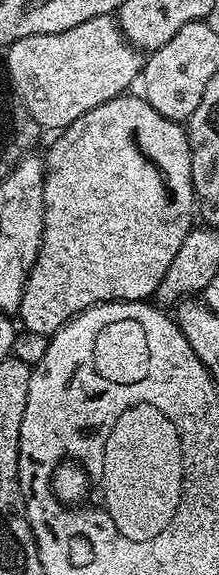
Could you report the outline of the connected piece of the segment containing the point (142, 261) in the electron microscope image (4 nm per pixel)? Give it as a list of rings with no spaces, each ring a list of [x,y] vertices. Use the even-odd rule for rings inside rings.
[[[126,93],[117,95],[111,101],[83,113],[56,136],[57,139],[45,160],[45,228],[43,241],[37,254],[37,260],[29,270],[29,280],[23,289],[23,301],[19,312],[19,323],[24,330],[31,333],[54,335],[64,323],[75,318],[80,311],[85,311],[97,303],[136,303],[156,296],[159,285],[163,281],[163,273],[167,273],[171,261],[175,261],[175,253],[179,253],[179,245],[183,245],[183,237],[195,226],[195,192],[193,190],[193,174],[191,173],[191,153],[189,152],[189,136],[186,128],[174,119],[163,117],[163,113],[155,113],[151,105],[140,94]]]

